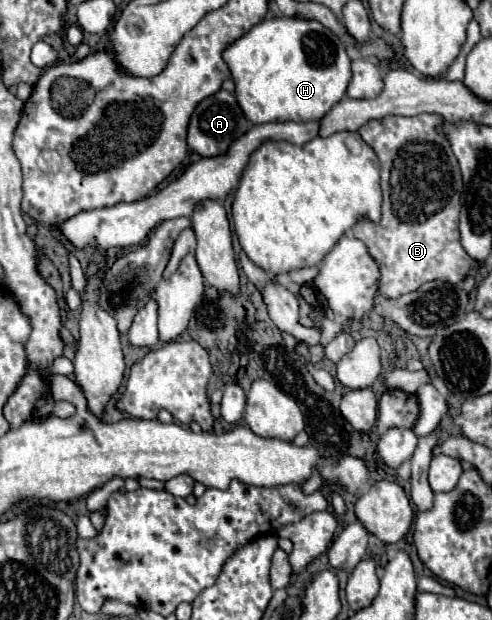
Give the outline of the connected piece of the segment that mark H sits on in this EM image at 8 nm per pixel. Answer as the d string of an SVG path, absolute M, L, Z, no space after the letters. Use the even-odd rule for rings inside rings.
M276 17L262 21L224 51L224 61L228 63L236 83L238 105L242 107L244 115L256 125L268 121L300 123L306 119L320 119L346 95L346 87L352 79L350 59L346 55L342 39L314 19Z

